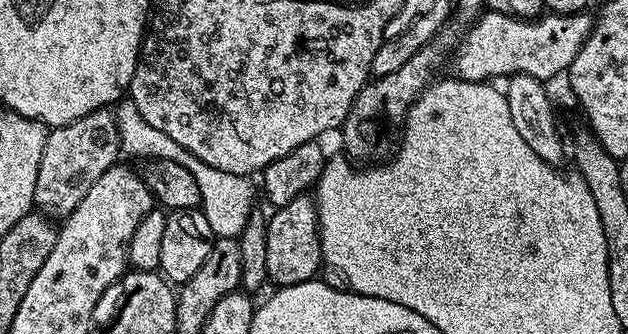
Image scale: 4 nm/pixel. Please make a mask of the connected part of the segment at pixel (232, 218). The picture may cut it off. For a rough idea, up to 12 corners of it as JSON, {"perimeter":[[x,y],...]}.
{"perimeter":[[130,100],[115,107],[120,149],[174,160],[194,176],[216,238],[239,239],[258,190],[150,128]]}

